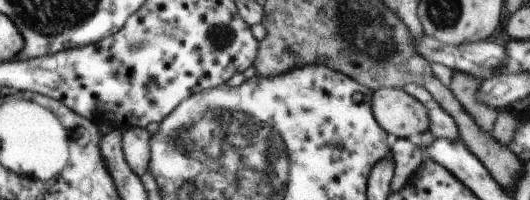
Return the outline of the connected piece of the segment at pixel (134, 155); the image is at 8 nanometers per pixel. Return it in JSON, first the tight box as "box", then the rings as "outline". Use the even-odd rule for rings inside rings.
{"box":[121,128,152,177],"outline":[[[128,128],[121,133],[121,148],[129,170],[140,177],[149,169],[149,146],[152,128]]]}

